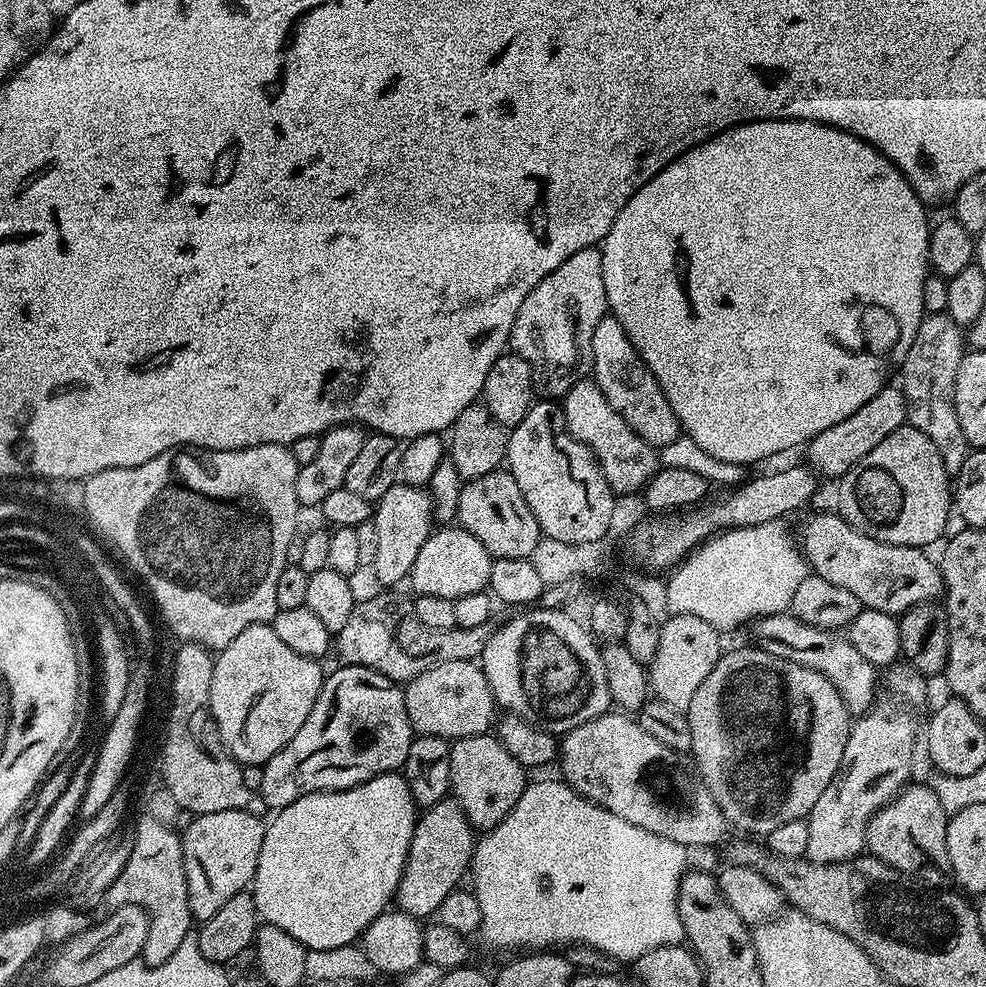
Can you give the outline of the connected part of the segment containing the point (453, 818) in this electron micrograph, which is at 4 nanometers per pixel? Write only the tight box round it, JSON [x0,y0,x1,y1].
[395,798,474,918]

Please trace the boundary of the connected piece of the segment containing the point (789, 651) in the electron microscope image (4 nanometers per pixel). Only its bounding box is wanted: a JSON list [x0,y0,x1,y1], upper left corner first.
[751,611,878,714]

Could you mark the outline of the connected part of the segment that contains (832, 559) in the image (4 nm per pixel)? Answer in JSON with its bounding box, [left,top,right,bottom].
[798,512,944,614]

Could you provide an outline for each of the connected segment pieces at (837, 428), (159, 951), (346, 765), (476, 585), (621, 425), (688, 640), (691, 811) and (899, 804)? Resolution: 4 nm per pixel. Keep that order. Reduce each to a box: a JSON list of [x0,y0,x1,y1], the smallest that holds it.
[[807,386,907,477],[106,816,194,968],[259,664,413,810],[412,526,494,600],[562,378,662,498],[647,614,720,709],[558,710,730,849],[866,783,953,886]]

